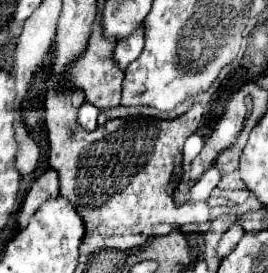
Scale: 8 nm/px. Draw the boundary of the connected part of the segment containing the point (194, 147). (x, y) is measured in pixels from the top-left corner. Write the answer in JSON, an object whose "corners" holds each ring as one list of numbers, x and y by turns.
{"corners":[[190,135,186,139,186,143,184,143,184,177,182,177,182,181,188,181,188,163,200,153,202,145,204,145,202,137,198,137,198,135]]}

